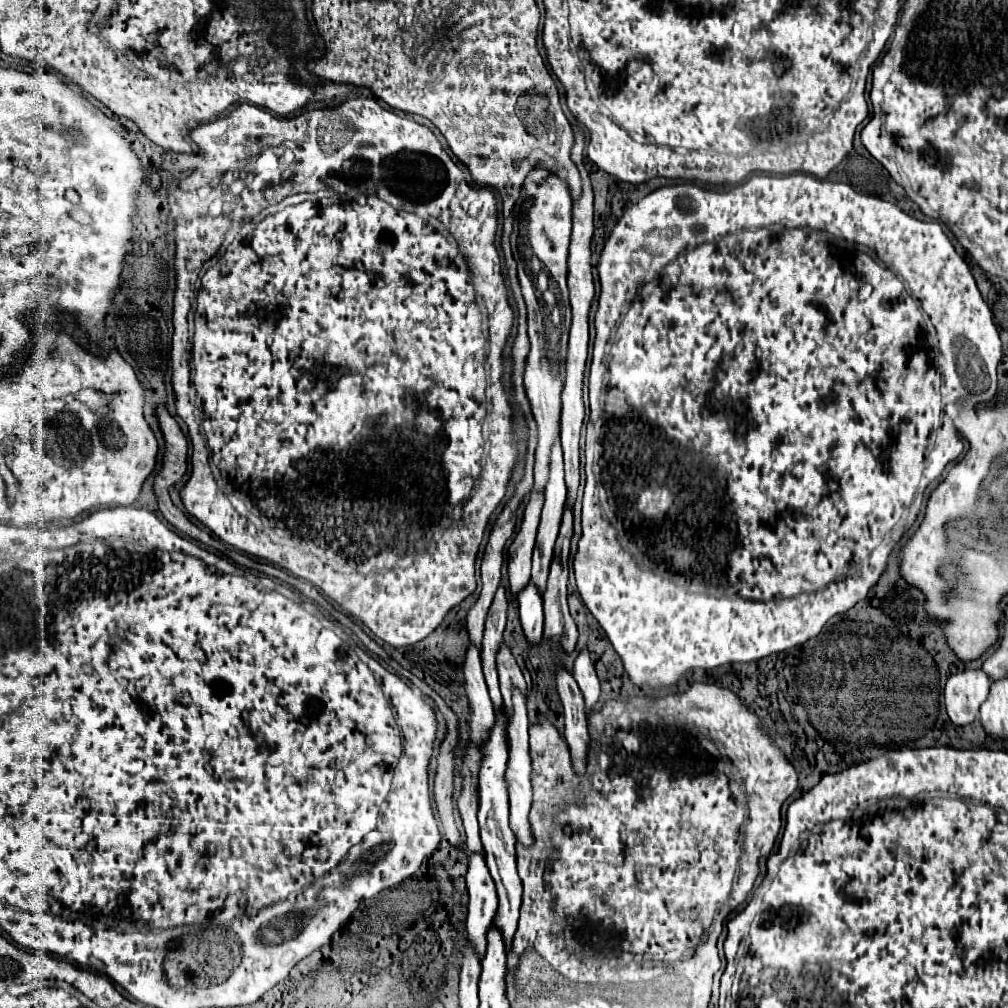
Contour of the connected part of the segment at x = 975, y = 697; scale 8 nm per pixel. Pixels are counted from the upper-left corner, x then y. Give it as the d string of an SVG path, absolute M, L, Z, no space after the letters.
M964 669L954 673L944 689L946 711L954 725L964 727L978 717L980 705L986 701L990 679L980 669Z

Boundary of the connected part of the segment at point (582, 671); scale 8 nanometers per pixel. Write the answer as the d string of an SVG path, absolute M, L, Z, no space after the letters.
M582 649L576 663L574 663L574 671L572 671L580 691L582 691L582 697L584 697L584 703L586 703L586 715L590 717L590 713L594 711L594 705L598 703L598 697L600 697L600 681L596 677L596 671L594 671L594 665L588 657L588 649Z

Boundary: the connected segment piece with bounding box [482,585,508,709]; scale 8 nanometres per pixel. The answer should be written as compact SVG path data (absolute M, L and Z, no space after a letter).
M500 585L500 589L496 591L496 597L492 601L488 619L486 619L484 641L482 641L482 667L484 667L484 677L486 677L486 685L490 689L494 709L498 709L498 705L504 705L502 695L500 695L500 687L498 687L496 653L502 645L502 631L506 625L506 609L508 609L508 599L506 599L504 587Z

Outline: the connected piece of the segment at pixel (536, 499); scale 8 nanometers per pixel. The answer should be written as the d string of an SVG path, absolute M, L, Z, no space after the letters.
M532 491L532 499L524 509L520 531L508 549L508 587L510 587L510 597L514 607L518 607L518 593L530 581L530 561L532 561L538 523L540 523L542 503L544 503L544 497Z

